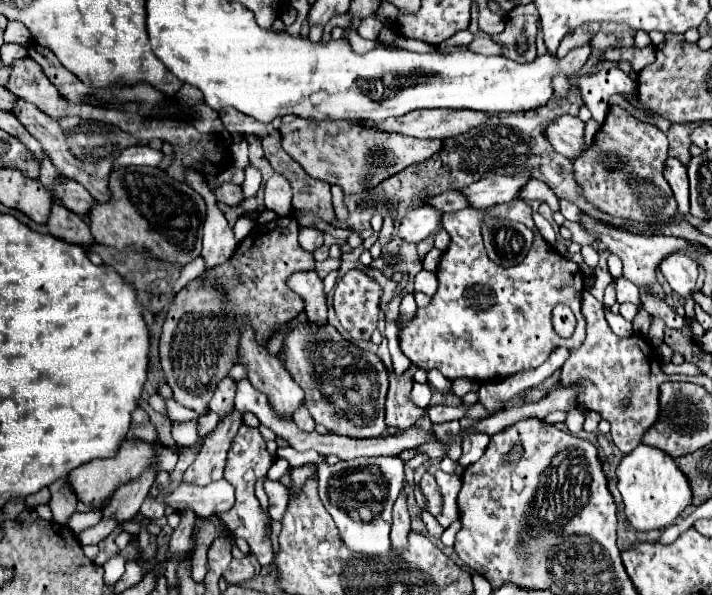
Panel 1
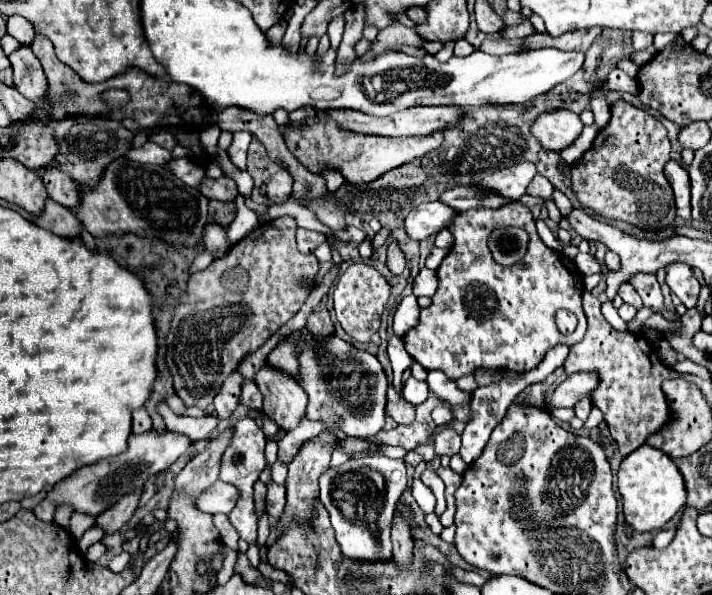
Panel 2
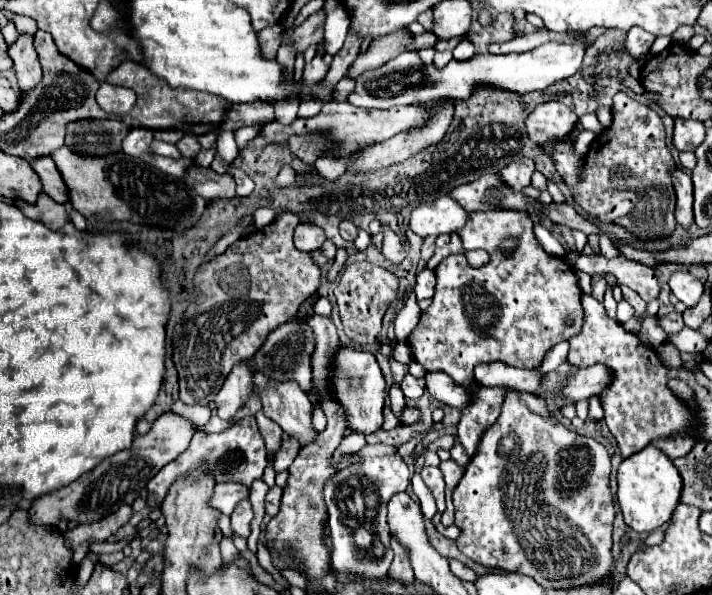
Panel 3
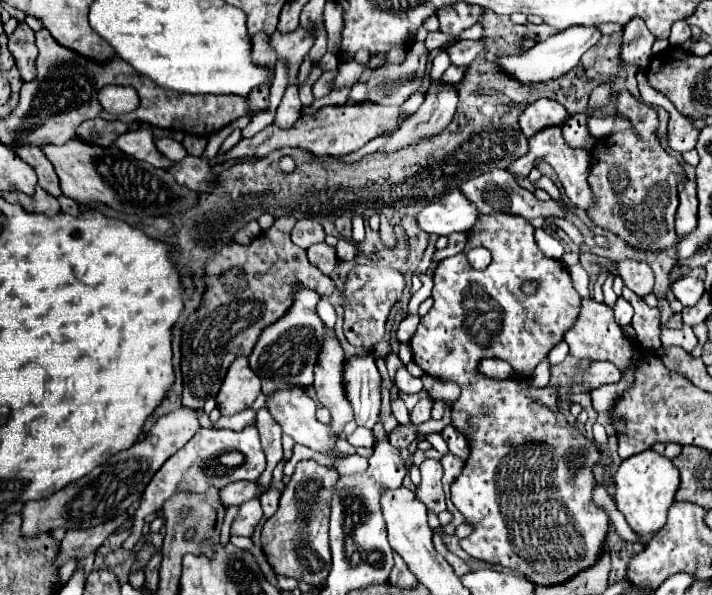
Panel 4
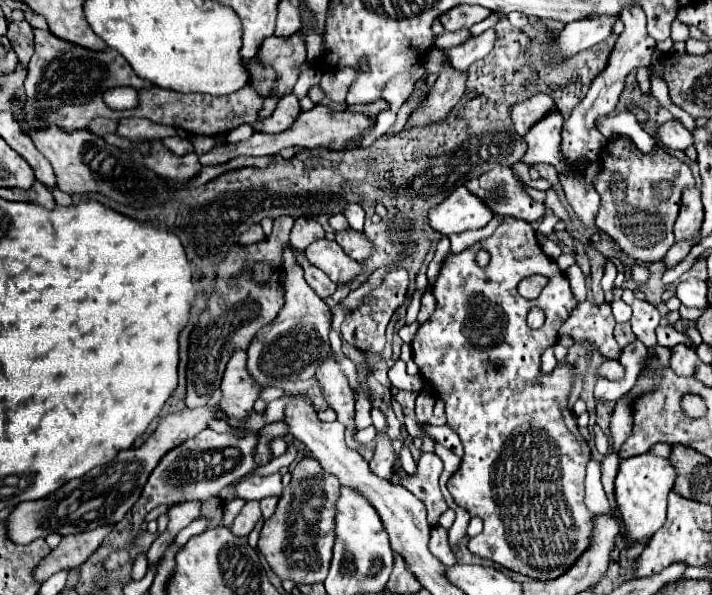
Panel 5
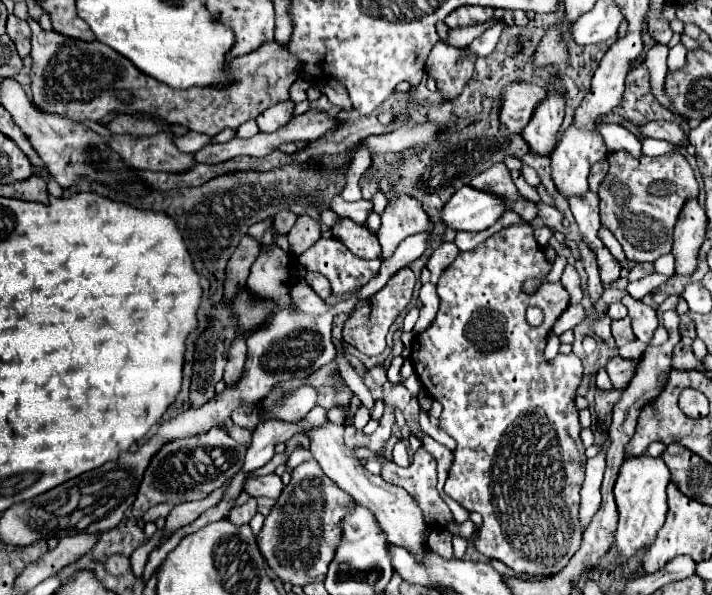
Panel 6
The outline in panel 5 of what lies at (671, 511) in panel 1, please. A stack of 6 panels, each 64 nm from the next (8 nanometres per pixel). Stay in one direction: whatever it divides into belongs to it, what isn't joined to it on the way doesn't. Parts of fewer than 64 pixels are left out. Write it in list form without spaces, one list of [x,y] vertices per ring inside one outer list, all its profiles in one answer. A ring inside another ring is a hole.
[[[650,452],[634,458],[626,458],[620,462],[618,476],[616,476],[616,502],[626,528],[626,534],[622,534],[622,538],[628,548],[636,542],[650,540],[658,532],[658,528],[664,524],[666,498],[674,486],[674,478],[676,478],[676,472],[672,464],[666,458],[652,456]]]

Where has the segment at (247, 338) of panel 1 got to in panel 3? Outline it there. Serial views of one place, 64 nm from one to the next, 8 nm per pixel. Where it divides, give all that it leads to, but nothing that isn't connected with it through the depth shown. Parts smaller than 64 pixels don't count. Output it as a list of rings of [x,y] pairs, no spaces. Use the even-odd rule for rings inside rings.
[[[272,380],[260,398],[264,404],[262,412],[302,446],[318,438],[320,432],[312,426],[312,402],[298,384]]]

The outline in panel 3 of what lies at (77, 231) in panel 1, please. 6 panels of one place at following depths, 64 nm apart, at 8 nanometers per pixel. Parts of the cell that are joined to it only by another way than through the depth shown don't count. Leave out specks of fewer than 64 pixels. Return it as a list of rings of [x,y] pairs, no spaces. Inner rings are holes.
[[[40,192],[38,194],[38,200],[34,204],[26,204],[24,200],[20,198],[14,198],[12,200],[26,216],[34,218],[34,220],[42,220],[44,224],[48,224],[50,228],[60,228],[66,220],[68,220],[68,214],[64,210],[62,204],[54,202],[48,194]]]

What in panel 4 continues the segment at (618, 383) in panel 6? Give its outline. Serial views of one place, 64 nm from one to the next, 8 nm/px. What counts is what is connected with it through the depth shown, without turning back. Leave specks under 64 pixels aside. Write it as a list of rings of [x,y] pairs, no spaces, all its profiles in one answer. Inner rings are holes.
[[[594,362],[588,372],[584,374],[584,386],[590,388],[598,388],[602,384],[610,384],[610,382],[618,382],[620,380],[620,370],[616,370],[616,366],[612,362]]]

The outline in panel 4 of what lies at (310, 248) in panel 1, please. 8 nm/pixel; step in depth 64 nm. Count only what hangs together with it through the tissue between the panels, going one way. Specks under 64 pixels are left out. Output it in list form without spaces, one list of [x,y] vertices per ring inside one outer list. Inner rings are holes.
[[[302,218],[292,228],[292,242],[296,246],[300,246],[300,248],[308,248],[308,246],[312,246],[316,242],[324,242],[324,236],[326,236],[324,228],[314,220]]]

